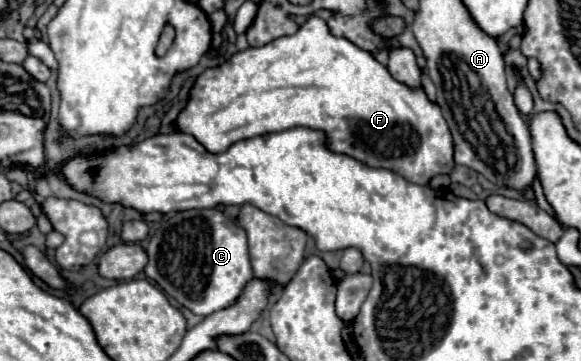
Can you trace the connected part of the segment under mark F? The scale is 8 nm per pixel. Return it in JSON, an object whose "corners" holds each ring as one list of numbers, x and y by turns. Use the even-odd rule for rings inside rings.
{"corners":[[310,16,292,36,282,36,266,46,236,52,222,66,202,72,196,78,196,86,190,90,188,106,180,112,176,126,198,138,198,142,214,154,242,138,254,138,258,134,282,132,298,126,324,130,328,134,328,146,334,152,348,154,372,168,390,168,414,184,428,184,438,174,452,174,456,166,452,134,436,102,428,100,422,88,410,88,394,80,386,66,370,52,354,46,346,38,332,36,326,22,318,16]]}

